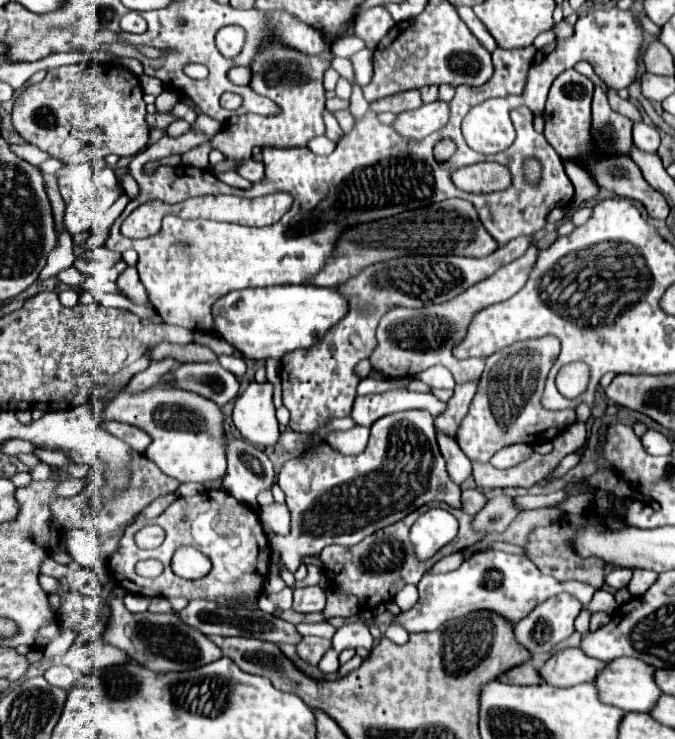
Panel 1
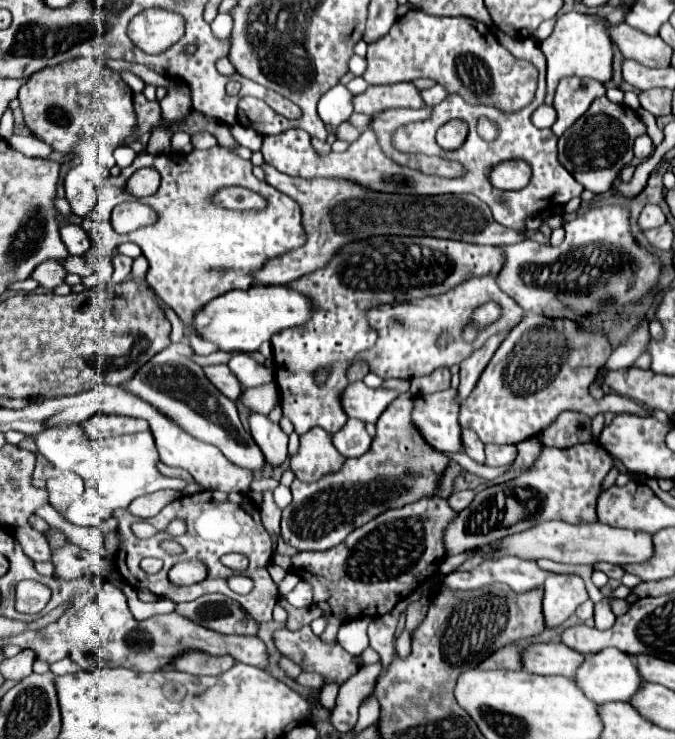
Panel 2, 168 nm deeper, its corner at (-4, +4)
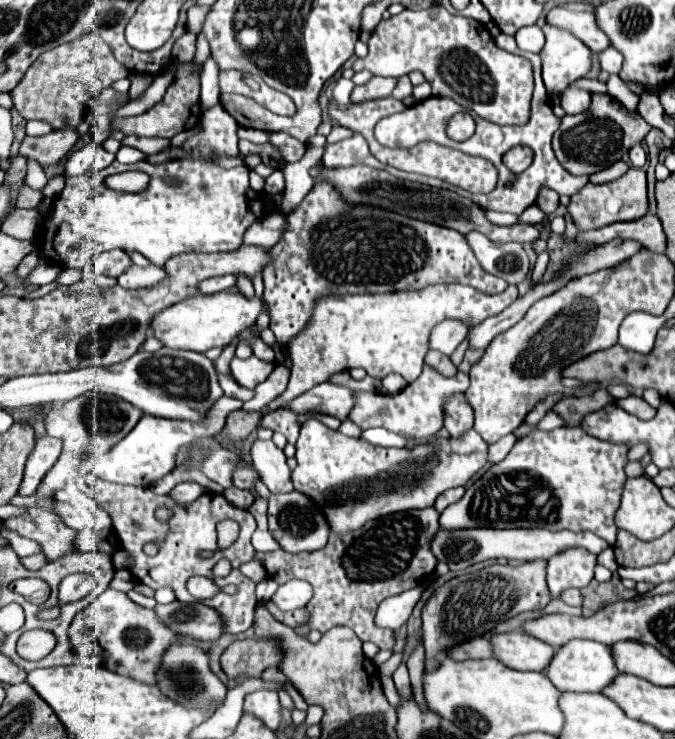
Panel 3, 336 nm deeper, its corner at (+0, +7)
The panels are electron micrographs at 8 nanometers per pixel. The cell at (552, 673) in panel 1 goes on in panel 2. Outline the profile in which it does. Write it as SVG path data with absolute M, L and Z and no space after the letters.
M532 643L524 653L524 669L534 675L560 675L572 679L584 655L558 643Z

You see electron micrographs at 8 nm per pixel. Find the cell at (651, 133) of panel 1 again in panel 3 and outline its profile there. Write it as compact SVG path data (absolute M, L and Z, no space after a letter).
M636 144L636 146L632 146L630 148L630 164L632 166L636 166L636 168L642 168L642 166L646 166L646 150L644 150L644 146L642 144Z

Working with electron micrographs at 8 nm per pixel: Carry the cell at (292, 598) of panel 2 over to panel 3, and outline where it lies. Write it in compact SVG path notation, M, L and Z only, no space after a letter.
M288 580L280 584L272 596L272 602L282 612L292 612L296 608L304 608L312 598L312 586L306 580Z

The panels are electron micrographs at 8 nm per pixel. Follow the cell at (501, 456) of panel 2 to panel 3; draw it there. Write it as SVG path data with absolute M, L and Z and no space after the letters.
M308 418L296 442L298 466L292 470L292 482L294 490L306 494L320 508L332 534L348 534L370 520L432 506L444 490L464 486L474 472L488 464L486 450L488 444L474 430L460 438L434 438L412 448L378 448Z

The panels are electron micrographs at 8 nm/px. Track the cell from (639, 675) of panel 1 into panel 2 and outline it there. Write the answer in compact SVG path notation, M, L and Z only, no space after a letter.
M604 649L600 653L586 655L574 681L580 683L584 695L588 695L588 699L592 699L598 705L610 701L630 701L636 695L636 691L642 687L642 675L636 667L636 661L628 653L618 649Z

